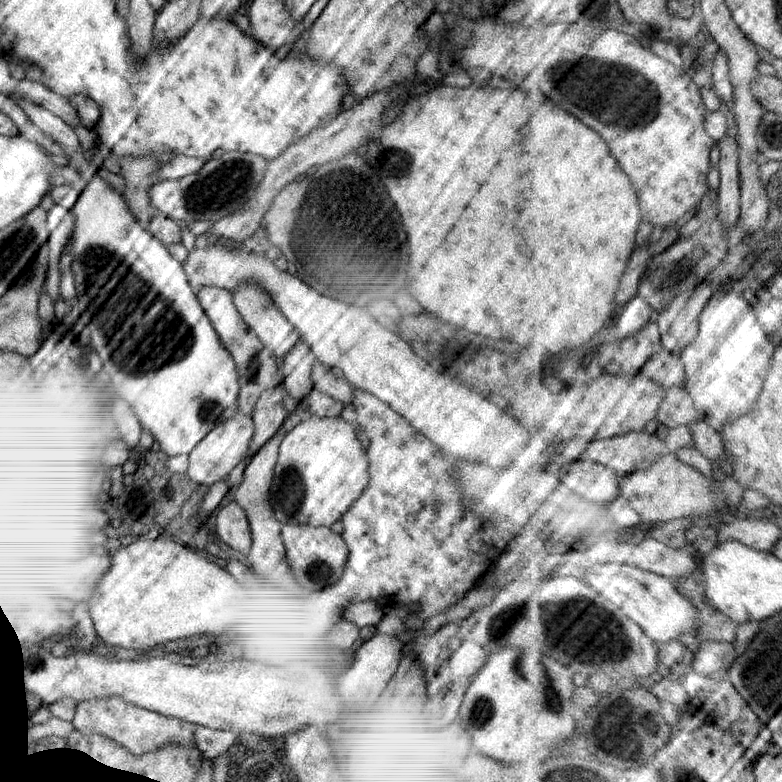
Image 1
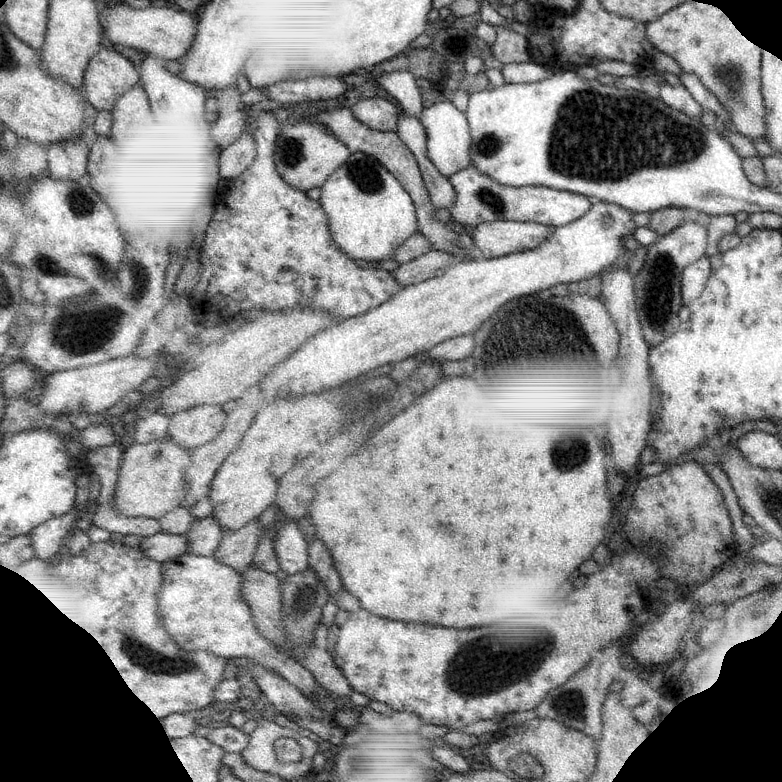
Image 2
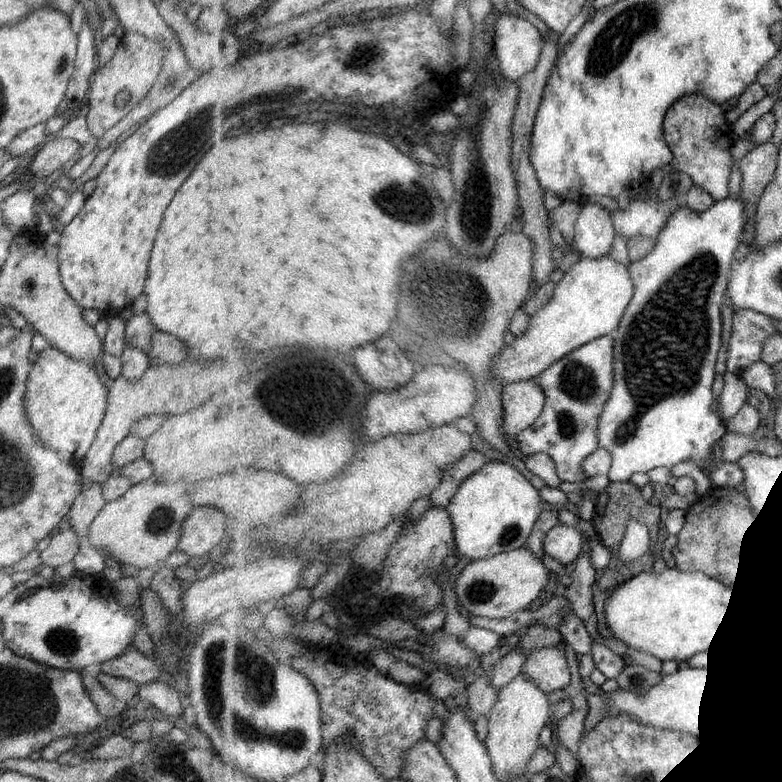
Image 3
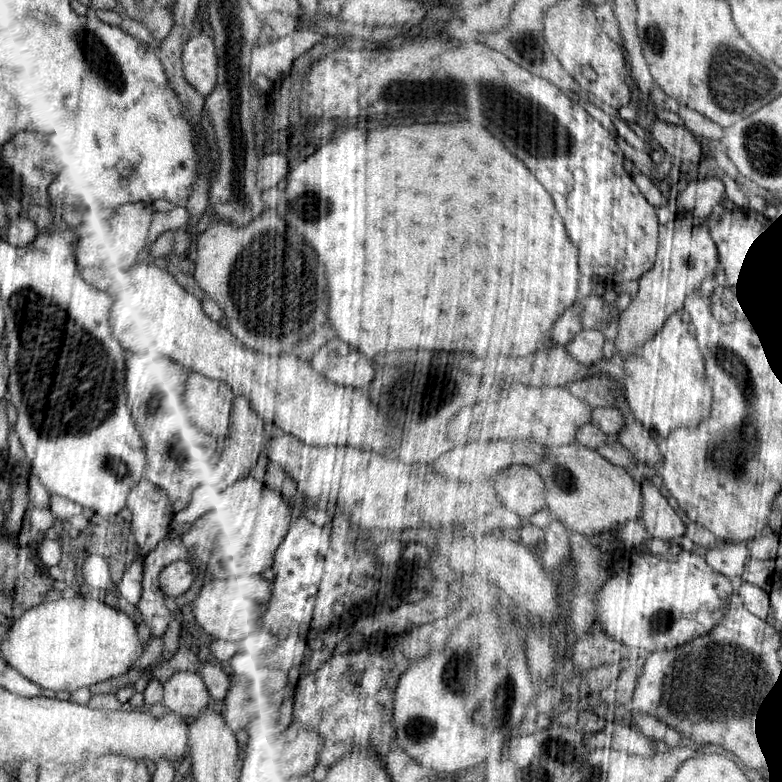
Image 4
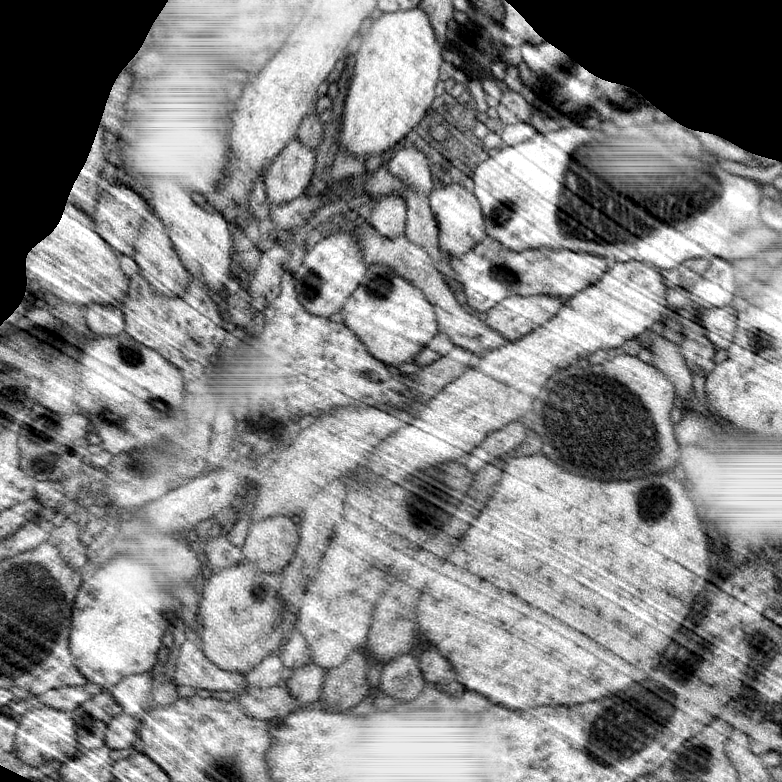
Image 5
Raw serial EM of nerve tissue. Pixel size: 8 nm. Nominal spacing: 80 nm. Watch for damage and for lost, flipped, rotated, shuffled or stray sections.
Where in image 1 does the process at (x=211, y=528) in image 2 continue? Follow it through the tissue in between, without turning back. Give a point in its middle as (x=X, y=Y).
(x=677, y=409)

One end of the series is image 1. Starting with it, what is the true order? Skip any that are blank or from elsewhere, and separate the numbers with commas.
1, 2, 5, 4, 3

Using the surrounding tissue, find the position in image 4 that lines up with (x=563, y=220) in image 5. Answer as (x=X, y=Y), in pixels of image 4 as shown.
(x=112, y=414)

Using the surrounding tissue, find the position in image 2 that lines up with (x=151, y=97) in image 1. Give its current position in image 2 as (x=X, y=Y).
(x=771, y=308)

